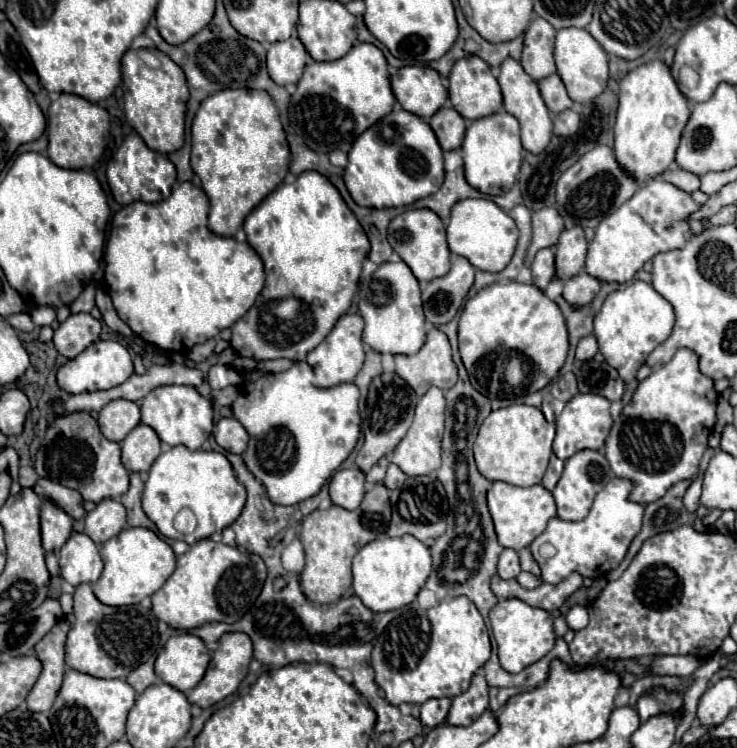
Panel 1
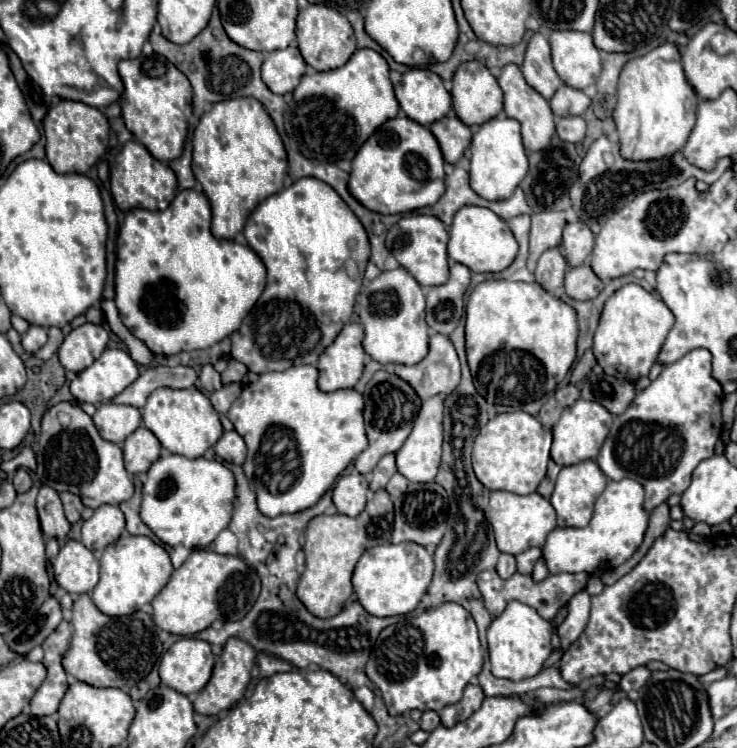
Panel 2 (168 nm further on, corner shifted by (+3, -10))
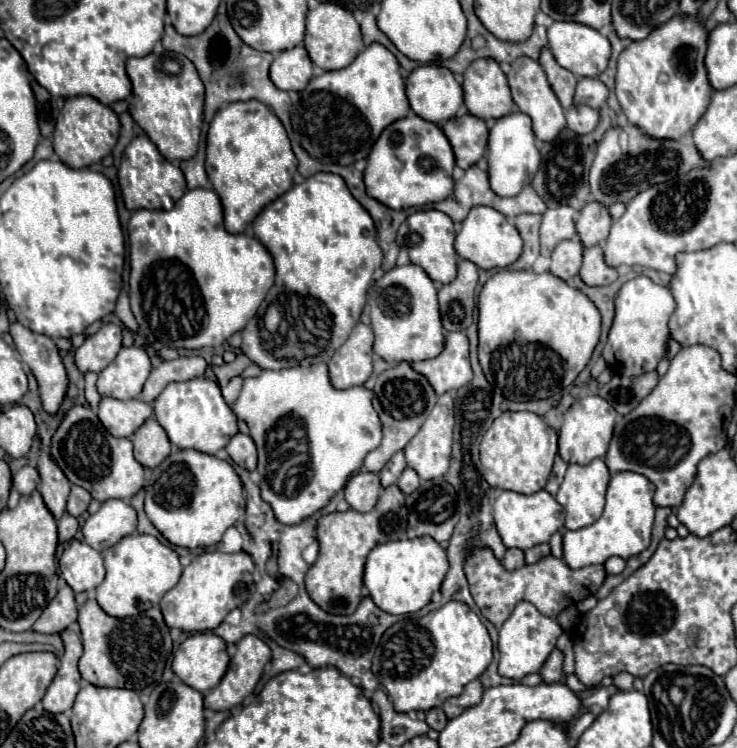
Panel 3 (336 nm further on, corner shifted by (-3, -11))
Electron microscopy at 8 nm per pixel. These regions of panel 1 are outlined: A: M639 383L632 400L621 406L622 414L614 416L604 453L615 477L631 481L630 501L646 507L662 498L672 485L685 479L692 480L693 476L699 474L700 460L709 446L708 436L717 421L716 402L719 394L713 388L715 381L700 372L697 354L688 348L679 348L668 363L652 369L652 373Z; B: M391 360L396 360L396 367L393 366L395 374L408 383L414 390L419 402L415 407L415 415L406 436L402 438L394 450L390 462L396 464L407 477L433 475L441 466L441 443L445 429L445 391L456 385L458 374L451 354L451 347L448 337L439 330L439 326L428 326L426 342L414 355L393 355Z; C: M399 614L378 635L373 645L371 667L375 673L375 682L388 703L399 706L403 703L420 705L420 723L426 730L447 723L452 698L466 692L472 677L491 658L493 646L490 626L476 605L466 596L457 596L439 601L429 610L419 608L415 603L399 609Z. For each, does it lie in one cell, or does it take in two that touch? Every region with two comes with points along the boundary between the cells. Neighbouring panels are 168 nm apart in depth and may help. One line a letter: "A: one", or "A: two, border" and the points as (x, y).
A: one
B: two, border (444, 391), (432, 385), (419, 397)
C: two, border (450, 699), (444, 696), (431, 697), (420, 705)

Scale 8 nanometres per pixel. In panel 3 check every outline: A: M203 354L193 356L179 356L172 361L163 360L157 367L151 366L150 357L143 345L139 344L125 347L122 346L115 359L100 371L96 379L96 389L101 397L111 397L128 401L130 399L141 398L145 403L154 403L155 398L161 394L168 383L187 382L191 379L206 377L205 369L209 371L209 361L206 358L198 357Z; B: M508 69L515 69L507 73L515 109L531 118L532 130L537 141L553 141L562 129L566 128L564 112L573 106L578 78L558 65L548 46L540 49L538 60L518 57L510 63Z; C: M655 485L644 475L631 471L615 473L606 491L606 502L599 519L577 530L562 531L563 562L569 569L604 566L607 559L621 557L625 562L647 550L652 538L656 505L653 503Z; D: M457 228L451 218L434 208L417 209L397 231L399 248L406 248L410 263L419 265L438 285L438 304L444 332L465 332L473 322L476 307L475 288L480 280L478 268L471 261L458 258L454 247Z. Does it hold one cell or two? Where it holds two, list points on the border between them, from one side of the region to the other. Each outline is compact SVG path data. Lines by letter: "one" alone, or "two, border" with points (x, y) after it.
A: two, border (152, 367), (141, 387), (140, 397)
B: two, border (538, 60), (548, 85), (565, 110)
C: one
D: two, border (459, 259), (454, 278), (446, 284), (438, 285)

